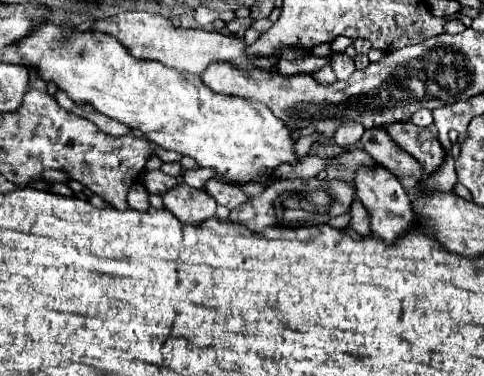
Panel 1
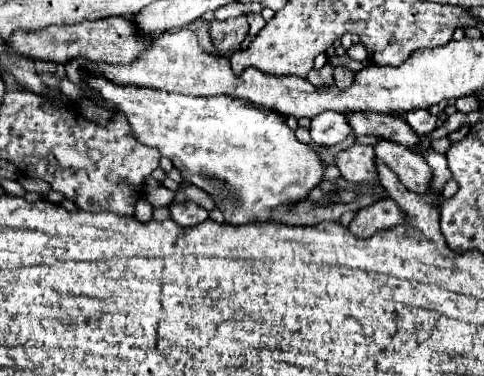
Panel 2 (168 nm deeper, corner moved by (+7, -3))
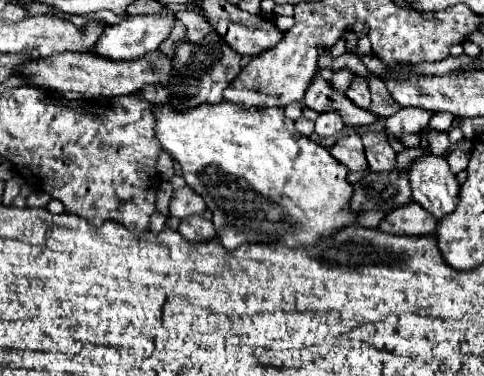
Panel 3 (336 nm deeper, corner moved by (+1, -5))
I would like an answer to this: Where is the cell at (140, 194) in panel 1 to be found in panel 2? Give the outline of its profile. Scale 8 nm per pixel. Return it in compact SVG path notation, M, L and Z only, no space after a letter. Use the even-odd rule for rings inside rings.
M141 198L141 200L137 202L135 218L137 218L139 222L149 222L149 220L153 220L153 206L151 206L145 198Z

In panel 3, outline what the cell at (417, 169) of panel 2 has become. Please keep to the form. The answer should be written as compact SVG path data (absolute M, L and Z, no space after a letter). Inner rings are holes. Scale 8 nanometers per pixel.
M421 156L407 168L413 200L433 214L435 220L455 210L459 184L443 156Z

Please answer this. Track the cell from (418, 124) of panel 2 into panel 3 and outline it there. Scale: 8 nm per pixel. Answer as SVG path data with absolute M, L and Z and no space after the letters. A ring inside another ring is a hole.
M423 130L423 134L425 134L425 138L429 140L429 148L431 148L431 152L433 152L435 156L437 156L437 154L441 156L441 154L451 146L447 134L441 132L441 130Z

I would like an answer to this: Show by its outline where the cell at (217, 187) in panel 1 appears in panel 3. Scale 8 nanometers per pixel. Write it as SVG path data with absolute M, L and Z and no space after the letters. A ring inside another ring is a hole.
M183 186L183 188L179 188L179 190L173 192L169 210L171 210L171 216L175 216L175 218L181 220L181 218L187 218L191 214L203 214L205 212L205 202L189 186Z

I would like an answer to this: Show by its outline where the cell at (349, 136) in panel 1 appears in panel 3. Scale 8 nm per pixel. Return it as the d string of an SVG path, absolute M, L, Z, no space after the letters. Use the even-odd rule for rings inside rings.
M323 112L323 114L319 114L319 118L315 122L315 132L321 138L329 138L329 136L339 134L343 130L343 126L345 124L337 112Z

